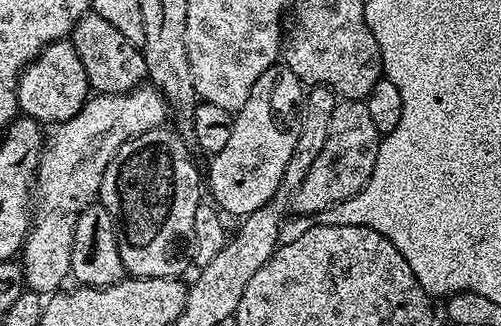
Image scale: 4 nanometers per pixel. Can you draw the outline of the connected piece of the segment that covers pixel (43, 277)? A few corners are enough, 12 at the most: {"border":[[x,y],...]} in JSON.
{"border":[[159,89],[97,93],[47,135],[22,251],[29,291],[69,281],[76,225],[118,148],[161,129]]}

